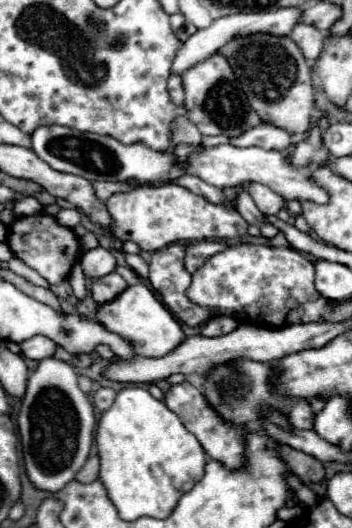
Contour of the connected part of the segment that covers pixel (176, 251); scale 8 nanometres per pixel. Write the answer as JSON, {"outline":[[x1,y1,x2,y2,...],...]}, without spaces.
{"outline":[[172,243,172,245,164,247,164,249,154,251,154,255,152,255,152,259,150,259,150,283,152,283,152,287,160,293,164,305,166,305,182,323,186,323,188,327,198,327,198,325,208,323,212,317,216,317,218,311,206,309,206,307,202,307,202,305,196,305,196,303,192,303,192,301,188,299,186,289,190,287,192,275,190,275,190,273,186,271,186,267,184,267,184,261,182,261,184,255,186,255,186,245,182,245,182,243]]}

